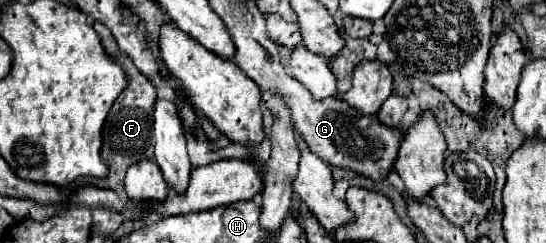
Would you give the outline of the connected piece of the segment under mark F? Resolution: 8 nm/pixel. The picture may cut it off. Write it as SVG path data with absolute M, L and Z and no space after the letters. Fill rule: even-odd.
M94 23L96 33L102 39L102 45L108 49L110 57L126 71L128 85L122 95L114 101L108 119L104 123L104 145L102 145L102 159L104 163L110 165L110 175L106 179L94 179L88 181L90 185L98 185L104 189L114 189L116 193L124 193L124 173L130 165L138 163L142 159L152 159L154 157L154 101L156 101L156 87L140 73L140 69L118 49L118 43L114 43L114 37L110 29L102 23Z

